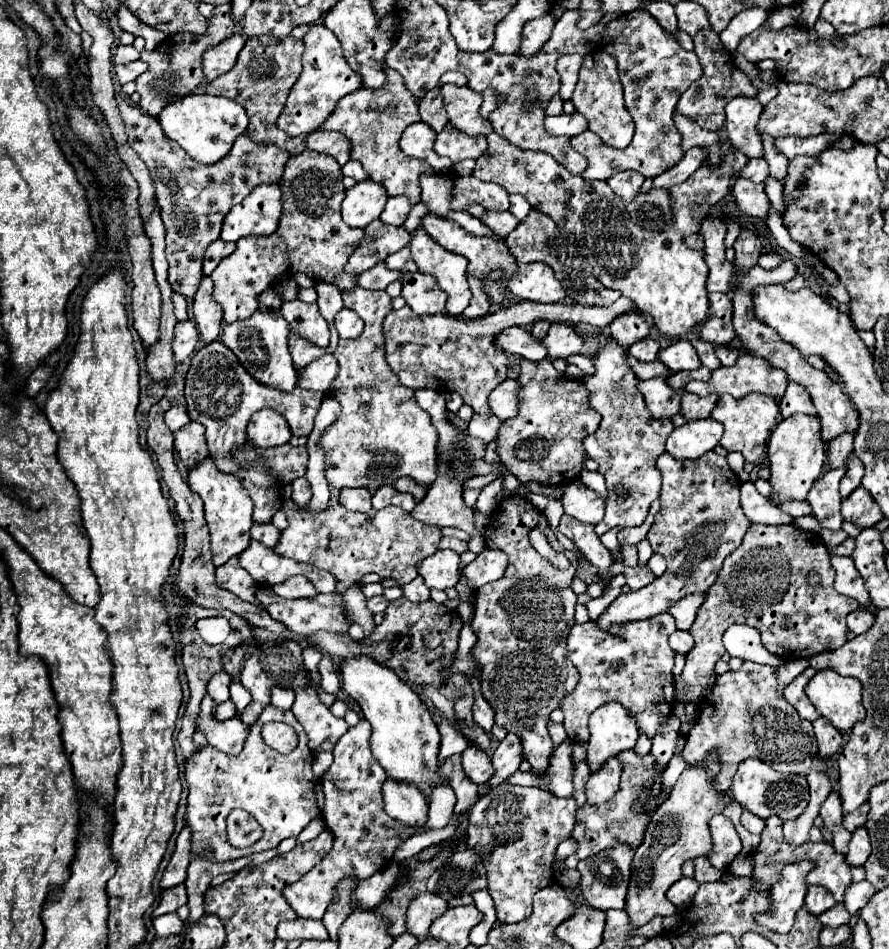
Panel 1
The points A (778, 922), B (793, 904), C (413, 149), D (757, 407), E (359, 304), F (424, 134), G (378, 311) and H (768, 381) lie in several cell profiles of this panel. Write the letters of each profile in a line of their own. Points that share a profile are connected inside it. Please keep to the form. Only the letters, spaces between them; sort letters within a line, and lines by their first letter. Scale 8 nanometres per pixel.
A B
C F
D
E G
H

